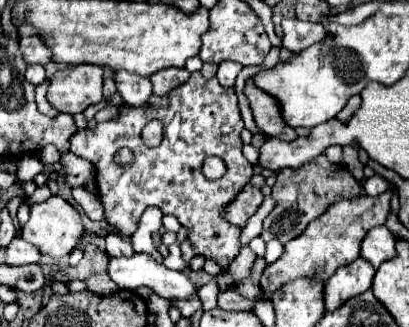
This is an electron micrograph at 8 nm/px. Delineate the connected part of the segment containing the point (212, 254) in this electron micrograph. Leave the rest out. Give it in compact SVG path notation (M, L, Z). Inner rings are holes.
M193 73L189 81L175 91L171 91L165 97L152 95L143 107L119 107L121 113L113 121L99 123L95 129L89 131L77 131L71 139L71 151L87 161L93 163L95 175L97 175L97 189L99 189L99 199L103 205L105 221L117 229L121 235L133 235L139 223L139 217L147 207L159 207L165 215L175 215L179 223L187 229L187 239L193 245L195 255L201 255L205 259L217 261L221 267L229 265L239 249L241 249L241 227L235 227L223 219L223 211L229 205L229 201L235 199L243 191L245 185L249 185L253 177L253 165L243 157L241 153L241 131L243 131L243 119L239 113L239 103L237 95L233 89L225 89L219 85L219 81L213 77L209 81L203 79L201 73ZM151 119L161 119L165 125L165 135L161 145L157 147L147 147L141 141L141 129L151 121ZM119 149L131 149L133 151L133 163L127 167L119 167L113 161L113 155ZM217 155L225 161L227 173L215 181L207 179L201 171L205 157Z

